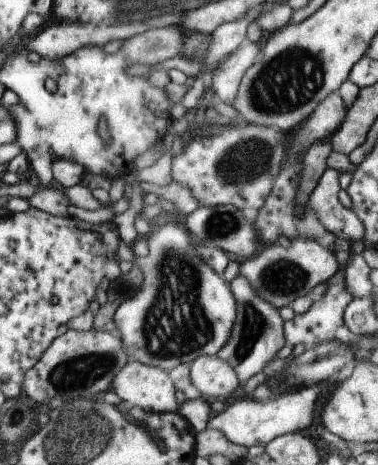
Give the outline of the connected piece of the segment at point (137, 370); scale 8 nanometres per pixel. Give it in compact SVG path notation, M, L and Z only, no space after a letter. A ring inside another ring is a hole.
M132 360L114 376L111 389L118 394L124 405L146 412L176 413L179 410L180 401L176 399L176 388L170 377L170 371L156 368L156 366L148 366L140 364L136 360Z

